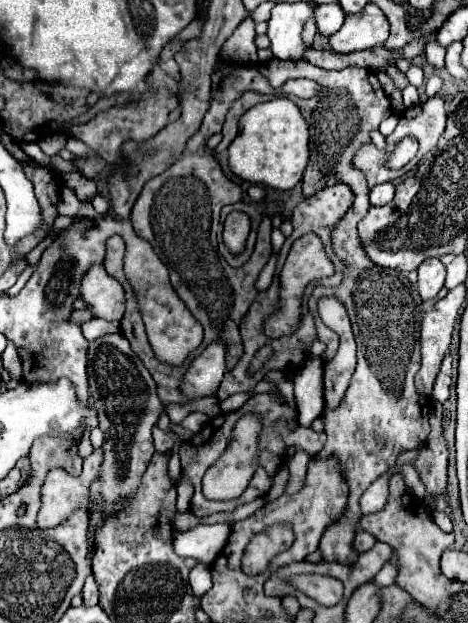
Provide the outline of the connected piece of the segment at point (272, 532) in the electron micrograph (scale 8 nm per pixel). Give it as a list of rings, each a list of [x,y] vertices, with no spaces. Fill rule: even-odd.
[[[274,523],[260,531],[246,547],[242,557],[242,571],[246,575],[260,575],[268,569],[270,561],[284,553],[294,541],[294,531],[288,523]]]

